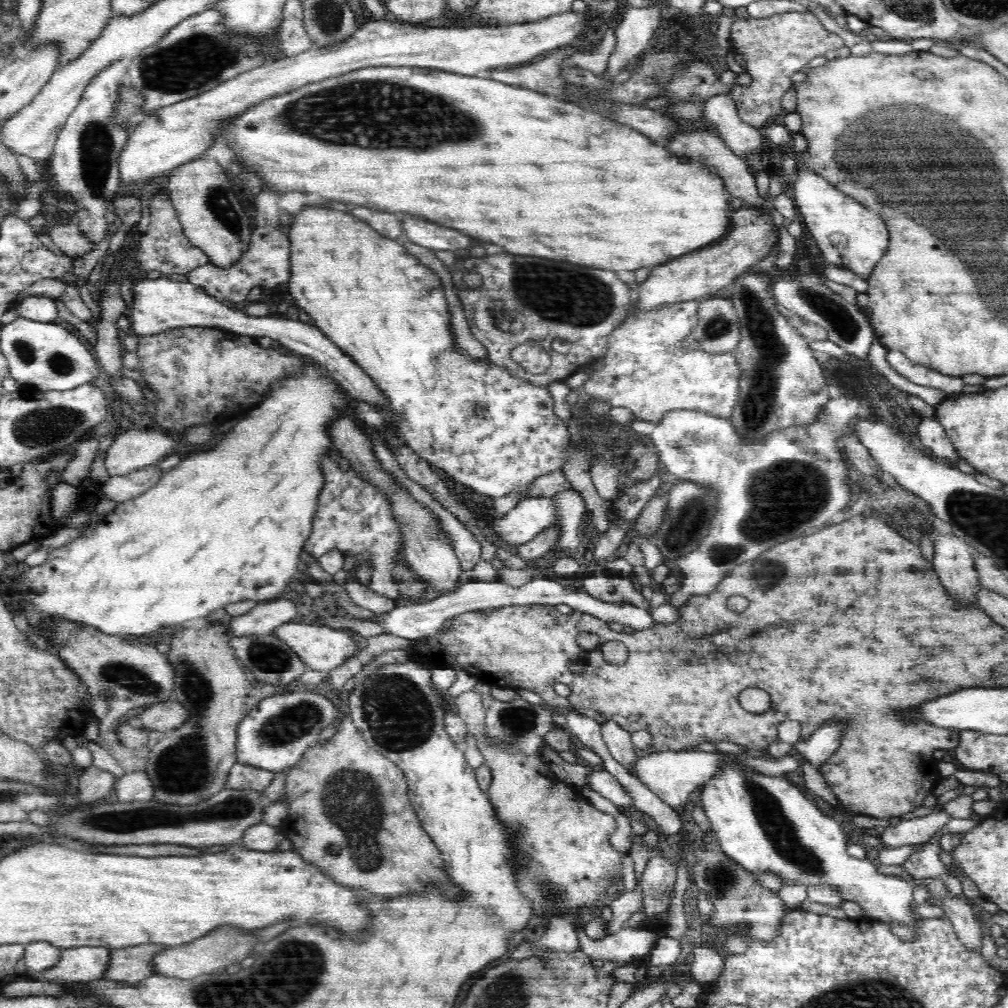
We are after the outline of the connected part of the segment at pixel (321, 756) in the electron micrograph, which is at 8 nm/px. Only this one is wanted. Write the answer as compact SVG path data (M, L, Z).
M348 714L337 729L330 744L308 747L298 764L288 769L283 778L283 788L290 802L290 818L286 821L292 824L290 830L296 834L296 838L292 838L294 848L298 850L296 854L306 865L316 867L324 877L330 877L336 885L370 896L394 898L406 892L422 892L432 882L441 882L451 896L458 896L458 889L452 887L442 871L438 847L421 827L410 805L403 770L365 741Z

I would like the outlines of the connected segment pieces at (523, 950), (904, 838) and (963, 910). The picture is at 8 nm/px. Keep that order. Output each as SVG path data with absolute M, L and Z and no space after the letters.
M551 915L550 926L543 936L533 942L523 942L518 945L514 952L512 950L506 956L508 960L524 960L530 958L532 952L542 952L542 950L553 950L554 952L565 952L574 954L578 952L579 940L574 923L567 916Z
M943 808L926 816L897 820L878 835L883 846L876 847L875 851L880 852L897 849L899 846L906 846L906 844L928 842L950 820L952 820L952 816Z
M941 897L944 917L952 923L960 942L972 952L982 950L982 931L979 922L975 920L972 907L965 899Z

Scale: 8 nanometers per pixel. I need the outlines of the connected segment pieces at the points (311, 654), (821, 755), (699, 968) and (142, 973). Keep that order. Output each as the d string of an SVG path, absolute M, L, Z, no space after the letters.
M302 619L285 622L273 630L276 638L284 641L309 668L329 673L331 670L361 653L362 641L350 632L328 625L310 624Z
M826 722L806 740L794 743L793 746L797 749L798 756L810 761L819 770L819 766L826 762L839 746L839 738L843 731L842 725Z
M704 943L692 946L694 961L691 963L691 975L699 985L718 980L724 970L724 960Z
M142 943L113 949L110 966L101 977L136 984L154 974L154 958L166 948L166 943Z

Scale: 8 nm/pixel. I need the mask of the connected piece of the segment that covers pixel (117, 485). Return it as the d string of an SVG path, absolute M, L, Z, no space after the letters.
M154 464L133 470L128 474L114 475L109 478L102 490L104 497L106 500L114 500L118 503L132 500L144 494L146 490L150 490L150 487L162 478L162 474L159 464Z

